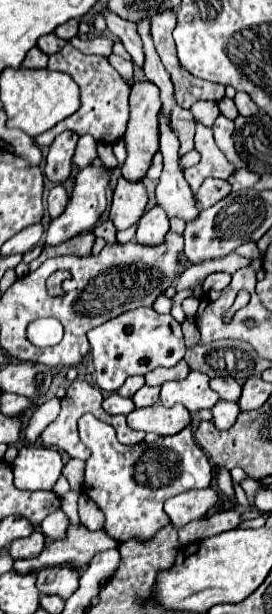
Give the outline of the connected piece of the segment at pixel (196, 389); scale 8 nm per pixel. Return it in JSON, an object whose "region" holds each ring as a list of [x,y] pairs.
{"region":[[[193,370],[185,380],[165,382],[161,386],[161,404],[167,408],[179,402],[189,412],[197,412],[203,408],[213,408],[217,400],[217,392],[209,388],[209,376],[197,370]]]}

